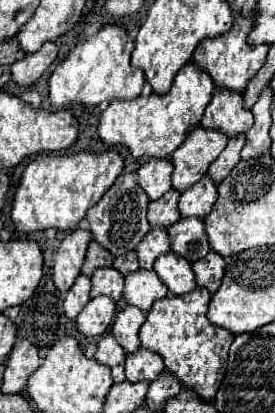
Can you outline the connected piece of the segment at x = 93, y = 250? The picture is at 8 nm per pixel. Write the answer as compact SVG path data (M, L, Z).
M90 244L88 246L88 252L86 252L86 260L84 260L84 266L82 266L82 274L86 276L92 276L92 272L96 268L108 268L112 266L112 256L100 248L100 244Z

